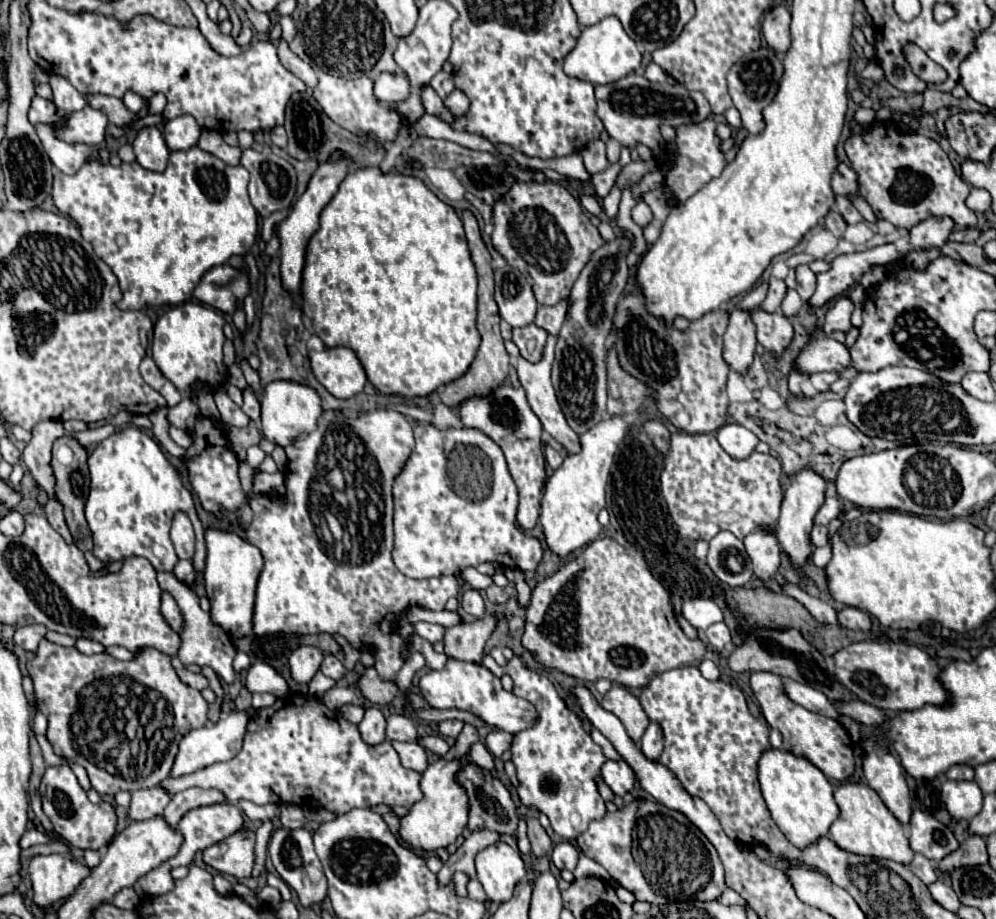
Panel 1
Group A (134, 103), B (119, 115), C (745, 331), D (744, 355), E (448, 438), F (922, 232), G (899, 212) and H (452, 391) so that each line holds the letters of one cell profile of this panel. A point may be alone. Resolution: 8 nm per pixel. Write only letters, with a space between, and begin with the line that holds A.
A
B
C D
E
F
G
H

